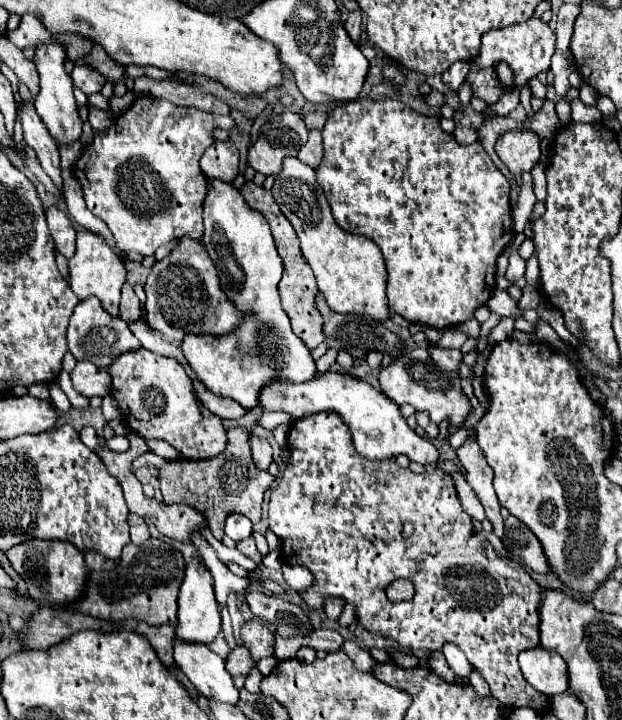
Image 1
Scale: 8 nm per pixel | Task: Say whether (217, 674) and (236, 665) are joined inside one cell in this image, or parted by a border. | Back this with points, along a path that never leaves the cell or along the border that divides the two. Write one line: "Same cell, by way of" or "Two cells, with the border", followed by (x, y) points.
Two cells, with the border (226, 661), (227, 671), (231, 674), (235, 687), (237, 687), (237, 689), (240, 690)

